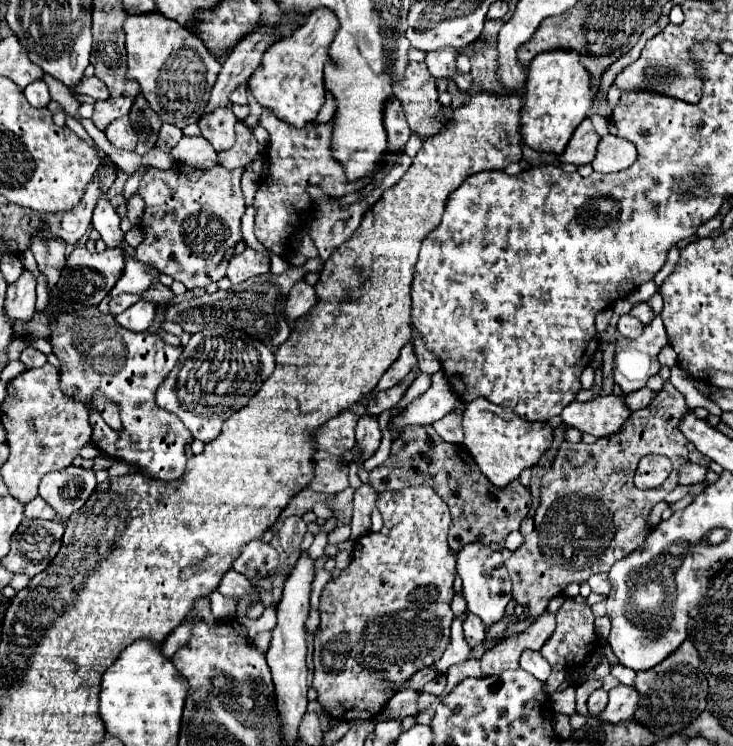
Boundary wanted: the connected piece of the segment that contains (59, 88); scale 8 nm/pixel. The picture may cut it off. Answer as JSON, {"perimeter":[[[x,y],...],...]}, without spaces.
{"perimeter":[[[43,75],[43,81],[47,83],[47,87],[49,87],[49,91],[51,91],[51,99],[57,101],[71,117],[77,117],[79,105],[77,105],[77,101],[73,99],[71,91],[65,89],[59,79],[53,79],[53,77],[49,77],[49,75]]]}

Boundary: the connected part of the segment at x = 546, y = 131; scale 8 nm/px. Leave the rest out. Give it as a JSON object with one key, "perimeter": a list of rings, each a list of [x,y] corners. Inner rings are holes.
{"perimeter":[[[553,49],[539,53],[527,69],[525,101],[521,109],[521,137],[525,145],[537,151],[561,153],[575,131],[575,127],[587,117],[593,103],[591,77],[581,63],[581,55],[569,49]]]}

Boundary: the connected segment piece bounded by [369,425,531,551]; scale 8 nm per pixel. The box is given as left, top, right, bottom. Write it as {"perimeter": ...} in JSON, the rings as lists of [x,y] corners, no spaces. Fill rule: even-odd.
{"perimeter":[[[407,425],[399,435],[399,465],[395,467],[395,441],[391,447],[389,459],[375,467],[369,473],[371,485],[383,491],[397,491],[409,485],[433,485],[433,489],[447,501],[451,507],[451,529],[449,529],[449,547],[453,551],[461,551],[461,547],[469,543],[485,543],[493,551],[501,551],[505,547],[505,537],[519,529],[519,523],[529,513],[531,493],[521,485],[519,479],[509,483],[509,487],[493,487],[473,457],[463,449],[463,445],[443,441],[431,425]]]}

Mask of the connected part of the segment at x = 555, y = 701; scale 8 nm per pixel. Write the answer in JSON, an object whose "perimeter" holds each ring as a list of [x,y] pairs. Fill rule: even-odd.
{"perimeter":[[[565,689],[563,692],[555,692],[551,695],[553,709],[563,715],[575,713],[575,689]]]}

